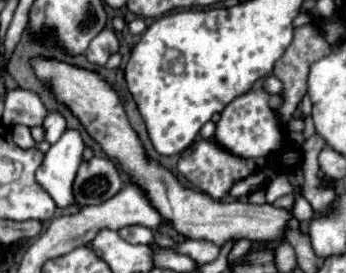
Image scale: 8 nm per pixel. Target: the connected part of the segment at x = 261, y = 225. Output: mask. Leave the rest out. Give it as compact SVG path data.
M33 59L33 69L37 77L53 89L57 99L65 103L83 123L87 133L103 147L107 157L119 159L121 167L131 175L133 183L141 183L141 187L149 187L149 195L153 195L153 207L169 219L169 223L185 237L189 239L205 239L221 247L229 239L251 239L257 243L267 243L267 241L277 241L285 233L285 215L289 211L277 209L269 203L265 205L253 205L253 203L243 203L243 201L217 201L211 199L205 193L191 191L183 187L177 177L167 171L163 165L157 161L149 159L145 155L145 149L137 137L137 133L131 129L125 109L117 97L117 93L111 89L109 83L105 83L97 73L79 69L73 65L67 65L57 59Z

